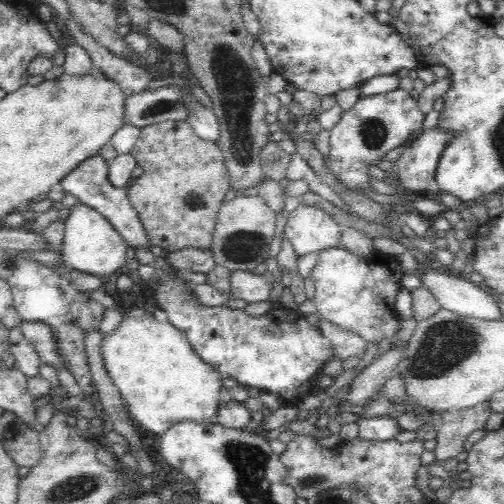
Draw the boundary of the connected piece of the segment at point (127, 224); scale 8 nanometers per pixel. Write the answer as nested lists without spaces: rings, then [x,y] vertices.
[[[94,154],[94,156],[86,158],[74,170],[70,170],[62,178],[59,188],[65,194],[76,196],[80,202],[92,207],[105,219],[108,219],[108,222],[122,235],[128,246],[133,246],[135,249],[138,246],[146,246],[148,248],[151,244],[148,243],[148,237],[146,237],[146,231],[142,228],[138,213],[129,201],[126,187],[120,188],[119,186],[114,186],[109,181],[109,166],[107,161],[99,154]]]

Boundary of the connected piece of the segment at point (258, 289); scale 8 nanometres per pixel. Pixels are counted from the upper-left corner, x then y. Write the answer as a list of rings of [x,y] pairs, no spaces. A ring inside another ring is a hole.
[[[233,271],[231,285],[231,298],[241,298],[246,303],[265,302],[273,287],[273,283],[252,271]]]

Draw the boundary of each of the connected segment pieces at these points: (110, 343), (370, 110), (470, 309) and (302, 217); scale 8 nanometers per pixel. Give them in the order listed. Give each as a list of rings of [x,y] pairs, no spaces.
[[[133,305],[131,309],[126,312],[120,328],[105,336],[102,356],[104,367],[108,369],[110,379],[122,395],[132,421],[157,435],[171,429],[176,423],[184,421],[202,423],[202,425],[216,424],[218,409],[222,403],[220,391],[224,387],[220,374],[196,354],[184,334],[174,325],[160,324],[148,310],[142,310]]]
[[[403,89],[392,92],[361,96],[352,110],[344,112],[340,120],[329,130],[329,169],[348,188],[368,188],[368,164],[378,162],[386,152],[404,144],[414,130],[421,128],[425,115],[420,112],[413,93]]]
[[[421,263],[421,270],[417,274],[422,286],[426,287],[436,297],[441,308],[445,308],[461,318],[478,318],[482,321],[500,320],[503,316],[497,296],[481,285],[470,282],[466,275],[448,274]]]
[[[301,202],[287,218],[284,236],[297,256],[322,252],[339,244],[341,230],[338,223],[319,206]]]

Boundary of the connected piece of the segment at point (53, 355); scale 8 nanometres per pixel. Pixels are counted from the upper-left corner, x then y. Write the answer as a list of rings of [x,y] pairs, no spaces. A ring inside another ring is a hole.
[[[33,321],[23,322],[21,332],[24,339],[36,350],[42,363],[58,368],[65,366],[58,355],[53,331],[48,325]]]

